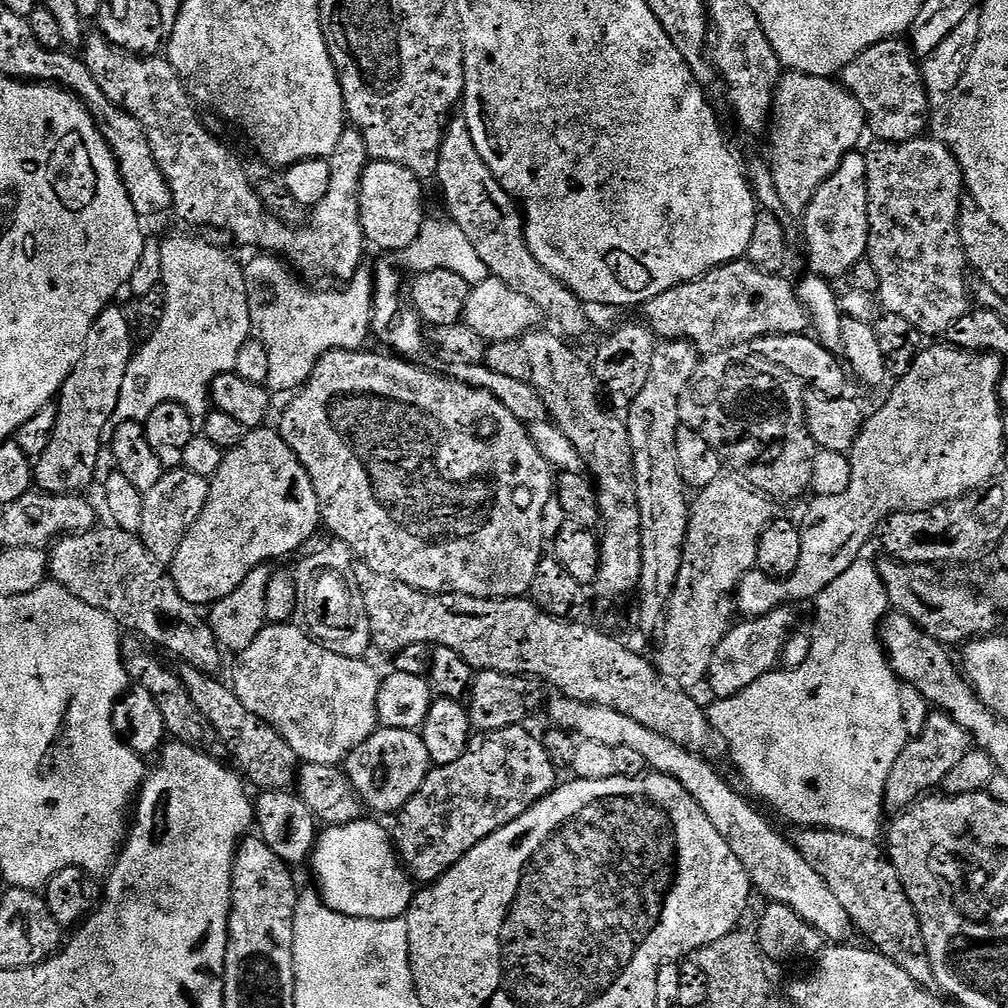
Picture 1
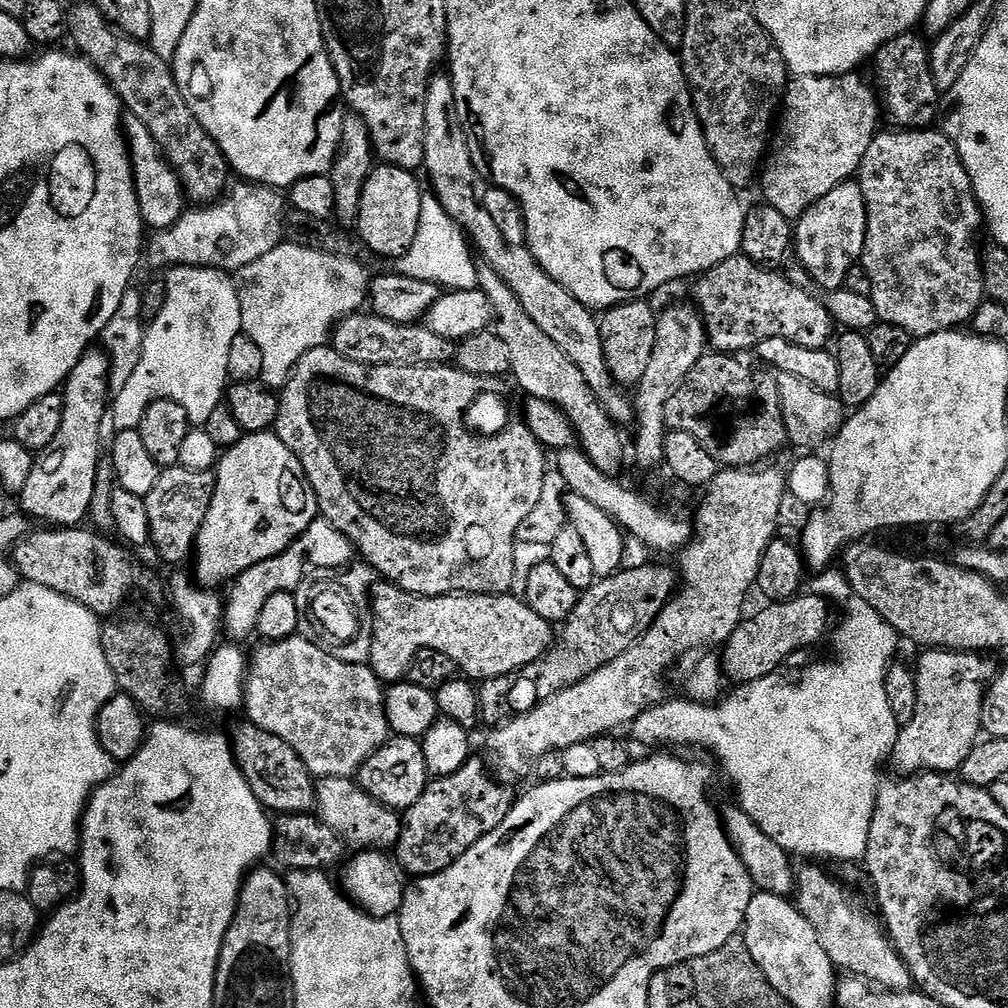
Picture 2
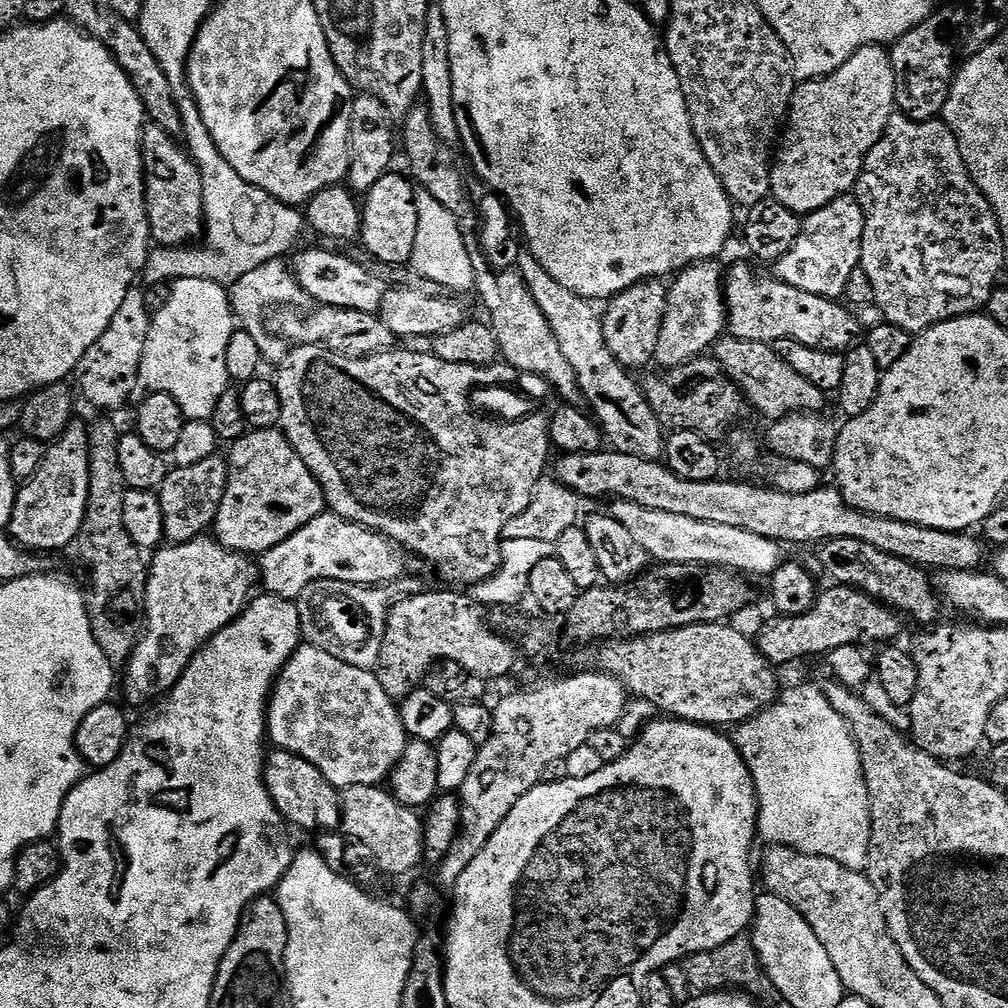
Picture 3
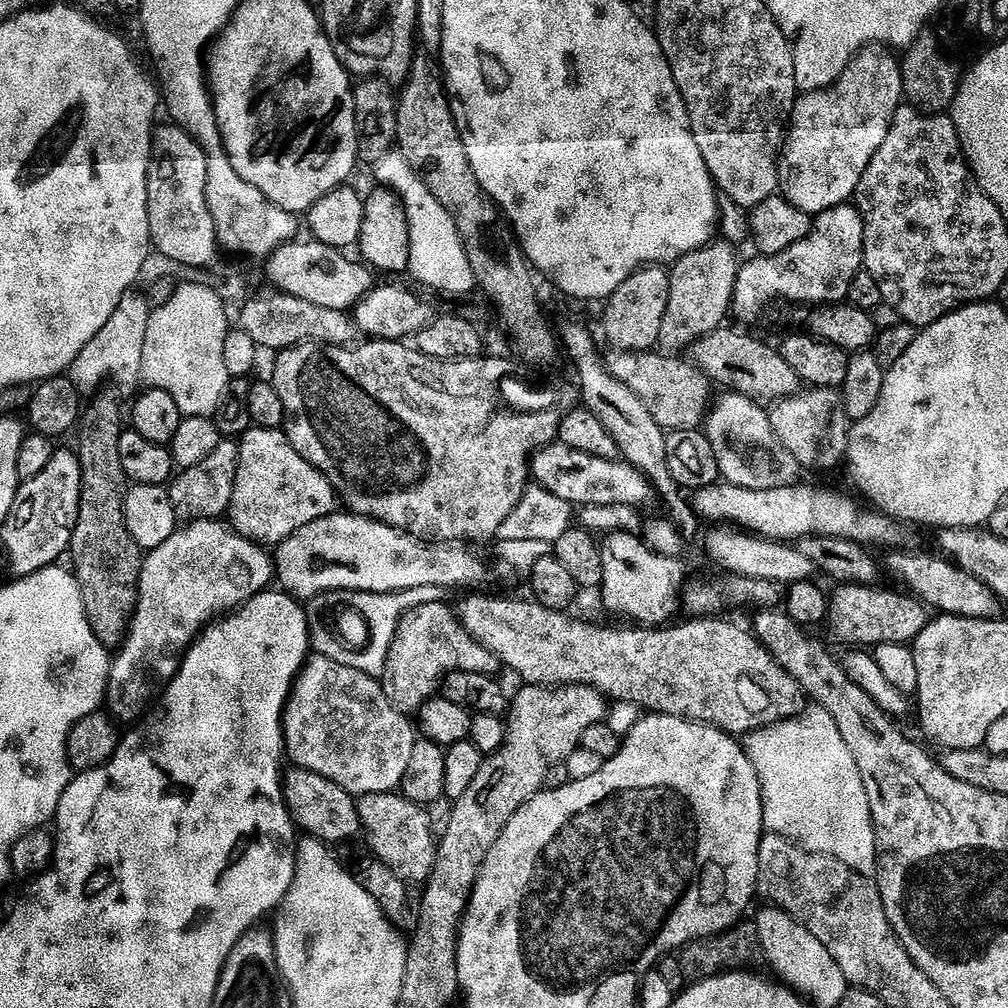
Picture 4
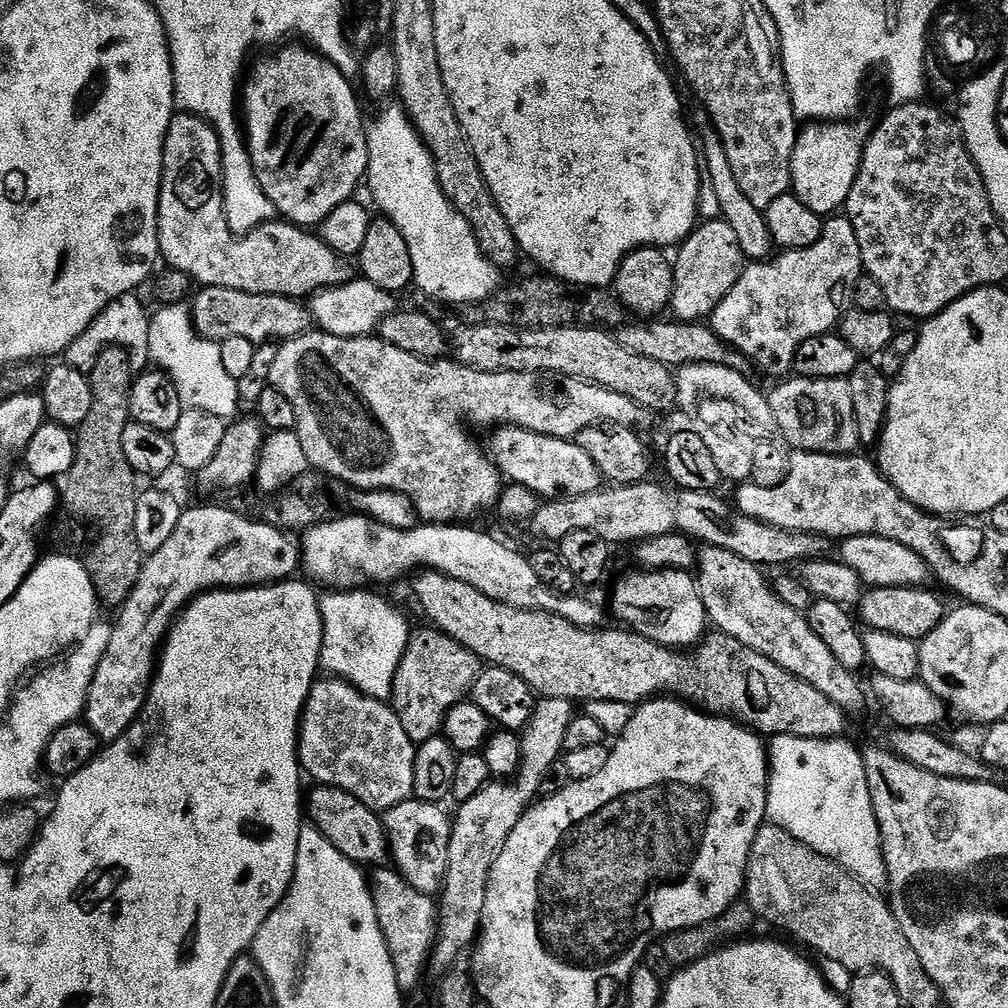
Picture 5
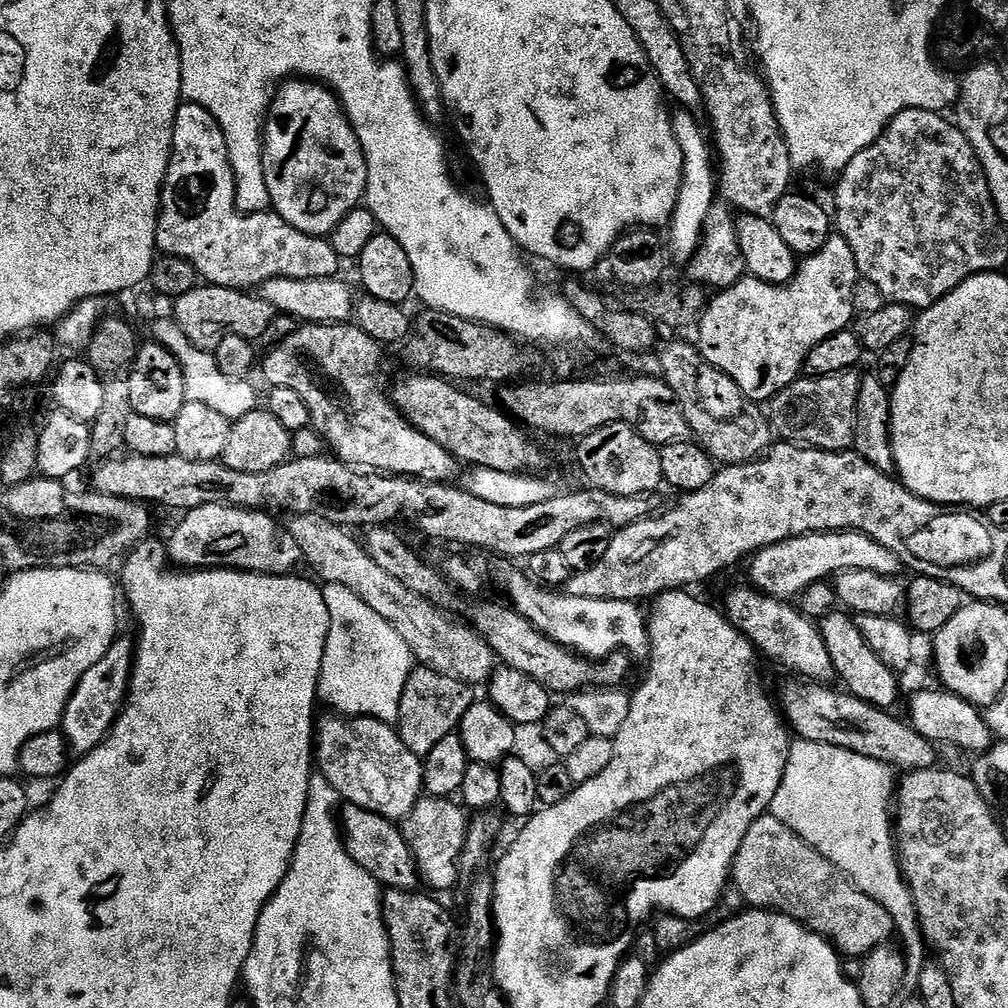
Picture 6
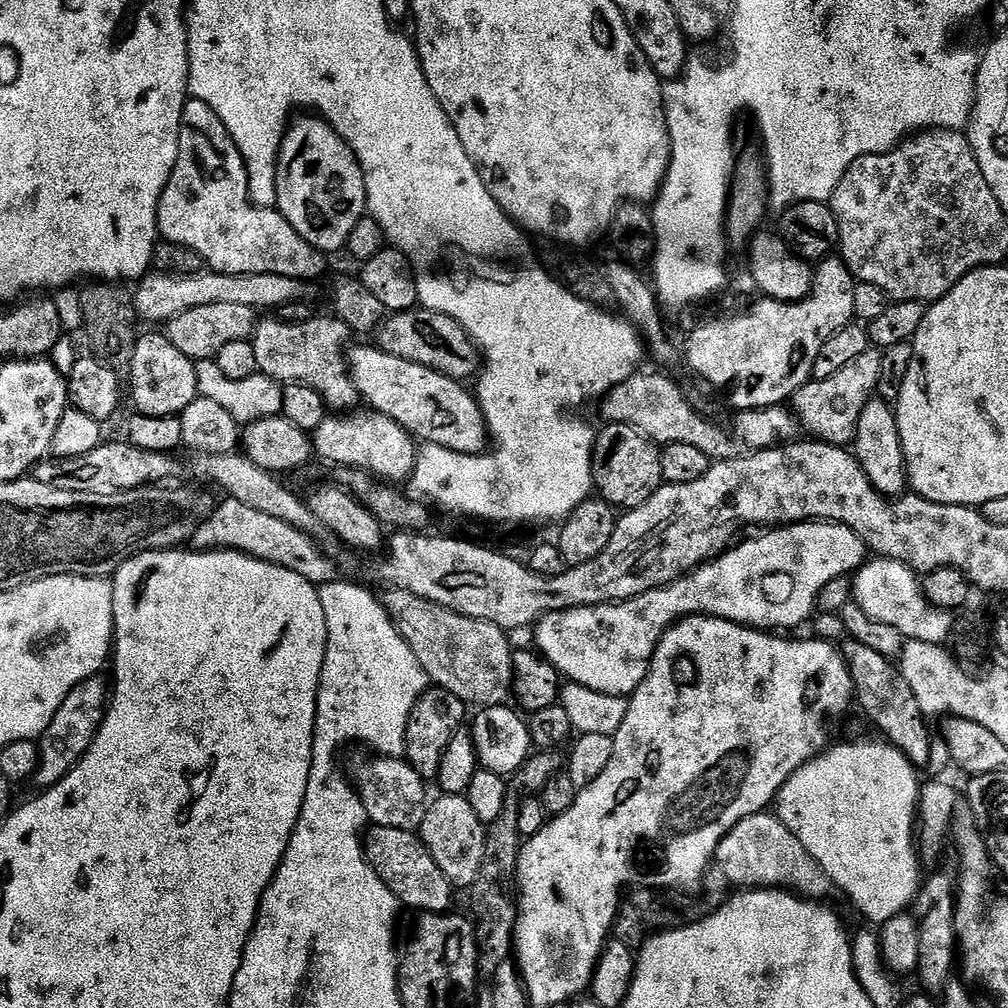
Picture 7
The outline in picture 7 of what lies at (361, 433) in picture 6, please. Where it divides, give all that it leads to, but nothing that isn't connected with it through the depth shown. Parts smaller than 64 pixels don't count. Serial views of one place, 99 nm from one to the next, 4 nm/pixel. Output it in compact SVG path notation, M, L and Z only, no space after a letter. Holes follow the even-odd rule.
M328 316L300 323L288 323L281 318L261 319L250 341L257 355L257 366L263 375L281 385L310 386L310 390L322 394L325 405L333 413L344 414L361 403L360 392L354 386L352 375L348 373L348 328L340 320Z

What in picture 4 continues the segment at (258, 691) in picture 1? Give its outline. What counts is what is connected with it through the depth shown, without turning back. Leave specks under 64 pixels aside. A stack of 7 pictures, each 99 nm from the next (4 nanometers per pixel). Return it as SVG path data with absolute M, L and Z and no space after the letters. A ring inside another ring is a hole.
M312 654L305 660L304 668L296 677L296 682L292 686L292 693L288 695L288 704L284 708L284 746L287 759L292 760L291 763L295 767L305 768L314 774L322 774L322 778L330 778L330 782L342 786L342 790L346 790L357 798L366 794L396 792L406 774L406 765L410 762L410 754L414 751L417 739L418 732L413 721L402 715L398 710L394 710L394 706L390 706L390 698L386 698L384 685L377 677L367 676L362 670L354 670L354 666L342 666L342 662L334 662L334 658Z

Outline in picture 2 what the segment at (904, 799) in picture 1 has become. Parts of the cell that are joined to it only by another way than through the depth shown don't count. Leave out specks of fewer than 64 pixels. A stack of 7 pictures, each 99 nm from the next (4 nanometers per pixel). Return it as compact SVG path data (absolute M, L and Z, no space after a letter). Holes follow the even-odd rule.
M933 648L919 653L920 661L914 664L916 685L918 686L918 707L914 710L914 718L902 725L896 745L892 748L891 763L896 763L901 773L938 772L941 774L959 773L962 762L966 762L966 754L981 739L982 706L988 686L996 679L998 668L991 664L989 657L975 652L950 652L946 648Z

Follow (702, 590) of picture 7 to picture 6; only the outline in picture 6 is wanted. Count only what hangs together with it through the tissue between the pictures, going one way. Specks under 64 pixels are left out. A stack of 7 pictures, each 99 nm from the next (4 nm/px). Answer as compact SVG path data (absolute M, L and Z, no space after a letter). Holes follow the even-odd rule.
M811 532L805 536L791 536L790 539L772 544L769 548L760 549L751 557L750 563L752 563L751 587L757 592L764 593L765 596L773 596L775 600L785 602L795 601L809 586L820 580L835 577L837 572L870 570L874 574L896 578L902 571L900 559L898 554L894 554L894 550L886 550L886 546L878 546L878 542L874 542L869 536L863 536L861 532ZM500 558L490 568L490 576L508 595L507 603L515 608L546 638L558 642L577 656L586 656L597 662L615 652L627 654L633 661L647 661L652 643L648 637L649 617L639 603L630 600L599 600L598 598L574 598L560 590L545 588L531 579L523 567L515 568L513 561Z

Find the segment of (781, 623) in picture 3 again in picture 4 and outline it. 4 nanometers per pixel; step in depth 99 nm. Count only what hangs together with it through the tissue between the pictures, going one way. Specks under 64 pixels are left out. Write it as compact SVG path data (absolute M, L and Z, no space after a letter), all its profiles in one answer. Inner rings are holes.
M841 584L830 596L830 625L832 632L848 646L863 646L871 650L886 642L911 645L926 630L929 609L907 591L891 592L872 584Z

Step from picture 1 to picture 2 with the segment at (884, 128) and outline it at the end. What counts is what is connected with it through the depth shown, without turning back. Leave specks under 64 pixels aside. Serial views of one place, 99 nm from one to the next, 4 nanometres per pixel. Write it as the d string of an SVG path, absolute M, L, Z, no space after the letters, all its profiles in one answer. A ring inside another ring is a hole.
M911 31L902 33L898 38L890 38L890 42L883 44L874 57L874 87L883 115L887 119L889 116L896 123L893 125L900 130L932 128L942 112L942 94L935 86L934 75L931 73L929 41L923 35L916 35L915 31Z

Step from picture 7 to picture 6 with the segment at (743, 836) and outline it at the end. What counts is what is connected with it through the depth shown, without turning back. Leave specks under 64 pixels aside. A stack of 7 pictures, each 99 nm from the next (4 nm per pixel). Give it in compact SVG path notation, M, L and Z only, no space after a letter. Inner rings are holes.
M771 814L759 816L746 830L746 838L742 838L742 846L738 846L738 854L732 863L731 883L736 891L742 894L745 905L780 912L784 916L794 918L799 924L805 924L812 932L824 936L836 947L836 951L844 958L863 958L869 952L887 944L894 936L892 919L874 898L862 894L858 886L854 886L846 873L834 862L822 858L814 846L810 846L790 826L778 822Z

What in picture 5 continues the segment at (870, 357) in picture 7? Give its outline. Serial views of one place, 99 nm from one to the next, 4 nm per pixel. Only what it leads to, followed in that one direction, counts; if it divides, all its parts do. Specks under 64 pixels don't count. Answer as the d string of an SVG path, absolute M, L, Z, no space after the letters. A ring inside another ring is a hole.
M802 376L788 378L777 384L780 385L768 396L768 405L770 410L774 410L772 420L778 422L789 449L798 452L821 452L831 456L851 456L861 447L847 378L811 380Z

